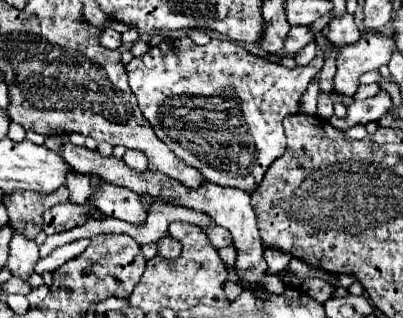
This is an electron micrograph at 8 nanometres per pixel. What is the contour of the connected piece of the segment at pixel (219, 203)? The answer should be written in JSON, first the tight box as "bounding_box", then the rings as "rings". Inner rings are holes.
{"bounding_box":[60,142,268,298],"rings":[[[64,142],[62,144],[62,150],[60,150],[60,156],[64,158],[66,164],[70,164],[70,168],[74,168],[76,172],[82,172],[82,174],[100,174],[104,180],[112,182],[112,184],[118,184],[118,186],[124,186],[124,188],[130,188],[132,192],[136,194],[150,194],[154,198],[160,198],[160,200],[168,200],[170,204],[176,204],[176,206],[184,206],[184,208],[192,208],[196,212],[204,212],[208,214],[218,226],[226,228],[232,236],[232,244],[236,248],[236,262],[234,262],[234,270],[238,274],[238,280],[240,282],[248,282],[248,290],[254,292],[258,298],[266,294],[266,290],[262,288],[262,280],[268,272],[268,264],[264,260],[264,246],[260,242],[260,234],[258,234],[258,228],[256,228],[256,214],[250,206],[250,194],[242,192],[242,190],[236,190],[236,188],[222,188],[218,184],[210,184],[206,182],[202,188],[198,190],[190,190],[190,188],[182,188],[182,184],[178,184],[176,180],[170,180],[168,176],[162,176],[160,172],[144,172],[144,174],[138,174],[134,170],[130,170],[122,160],[116,160],[114,156],[100,156],[96,150],[90,152],[86,150],[84,146],[74,146],[72,142]]]}

